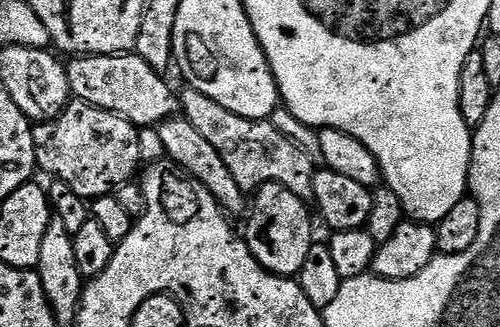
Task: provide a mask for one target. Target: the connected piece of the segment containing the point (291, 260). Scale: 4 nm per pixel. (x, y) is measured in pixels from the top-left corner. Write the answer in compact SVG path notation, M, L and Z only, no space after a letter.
M266 183L256 190L257 198L253 201L253 210L249 213L249 226L243 229L243 236L249 244L251 255L255 255L257 262L268 273L296 278L304 261L307 260L307 251L311 251L315 244L314 218L311 216L310 206L305 206L287 186L281 184Z

